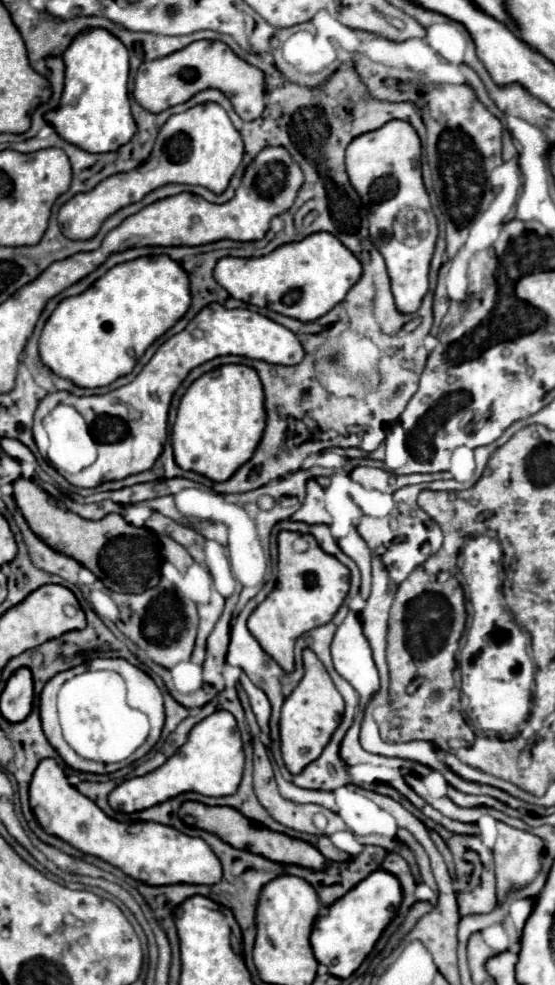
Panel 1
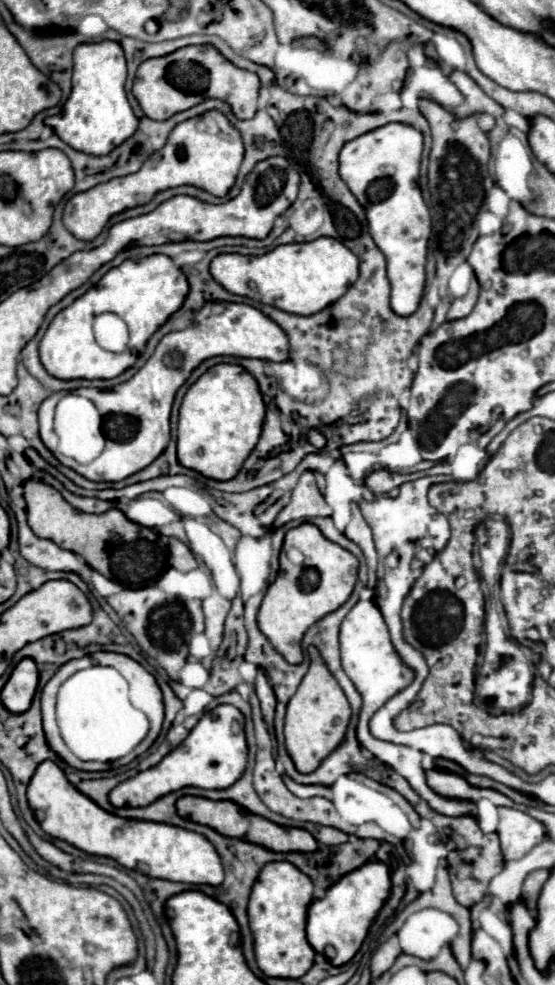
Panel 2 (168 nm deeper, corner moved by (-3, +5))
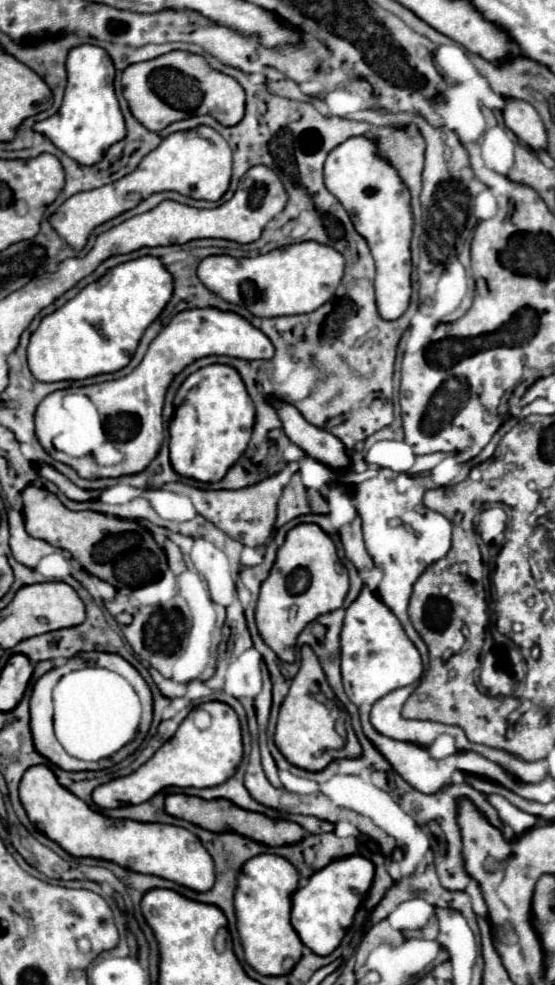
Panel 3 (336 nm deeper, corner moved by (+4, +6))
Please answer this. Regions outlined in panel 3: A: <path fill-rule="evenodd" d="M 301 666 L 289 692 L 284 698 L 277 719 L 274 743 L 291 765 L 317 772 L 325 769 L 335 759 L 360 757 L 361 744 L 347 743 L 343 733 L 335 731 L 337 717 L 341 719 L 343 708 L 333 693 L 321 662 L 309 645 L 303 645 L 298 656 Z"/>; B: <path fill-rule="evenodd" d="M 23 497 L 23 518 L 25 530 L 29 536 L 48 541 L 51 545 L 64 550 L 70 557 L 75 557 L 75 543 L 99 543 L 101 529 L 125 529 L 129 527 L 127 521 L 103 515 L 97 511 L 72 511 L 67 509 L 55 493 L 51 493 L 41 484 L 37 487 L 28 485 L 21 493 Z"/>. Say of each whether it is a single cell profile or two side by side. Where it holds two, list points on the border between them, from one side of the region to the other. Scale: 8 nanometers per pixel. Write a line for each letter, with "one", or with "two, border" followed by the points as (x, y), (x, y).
A: one
B: one

